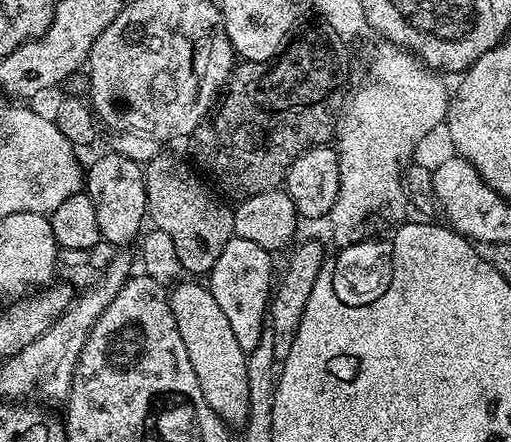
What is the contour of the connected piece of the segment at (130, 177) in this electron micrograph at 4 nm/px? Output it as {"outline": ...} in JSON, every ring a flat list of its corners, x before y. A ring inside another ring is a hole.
{"outline":[[108,151,104,157,97,158,91,166,86,166,85,192,93,203,93,211,97,211,100,238,116,247,127,247,131,240,134,242,144,232,143,221,145,223,148,220,148,213,144,166,140,162,125,159,125,155]]}

